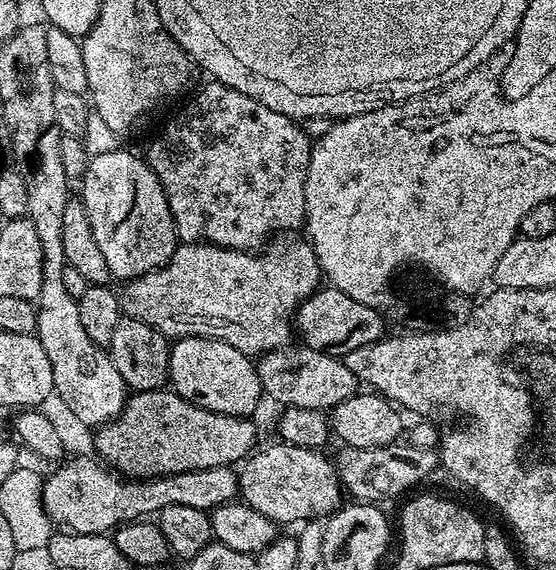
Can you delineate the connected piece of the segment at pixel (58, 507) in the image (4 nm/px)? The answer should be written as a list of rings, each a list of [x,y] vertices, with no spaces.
[[[81,456],[78,460],[66,459],[57,466],[62,468],[44,477],[41,485],[45,513],[54,525],[64,526],[70,532],[109,534],[120,525],[152,517],[167,506],[195,506],[212,510],[234,503],[239,496],[238,473],[227,464],[211,466],[207,470],[155,476],[151,480],[135,480],[114,472],[100,459],[90,456]]]

